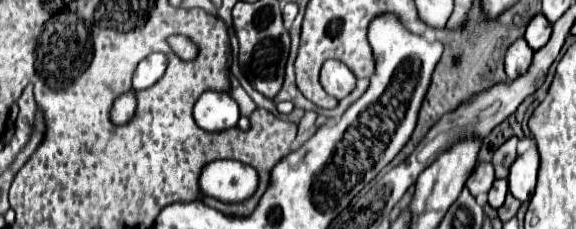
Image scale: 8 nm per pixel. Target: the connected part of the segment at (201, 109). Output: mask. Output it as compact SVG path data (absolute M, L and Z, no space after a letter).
M206 91L194 105L194 119L206 131L230 129L238 123L240 111L228 93Z

